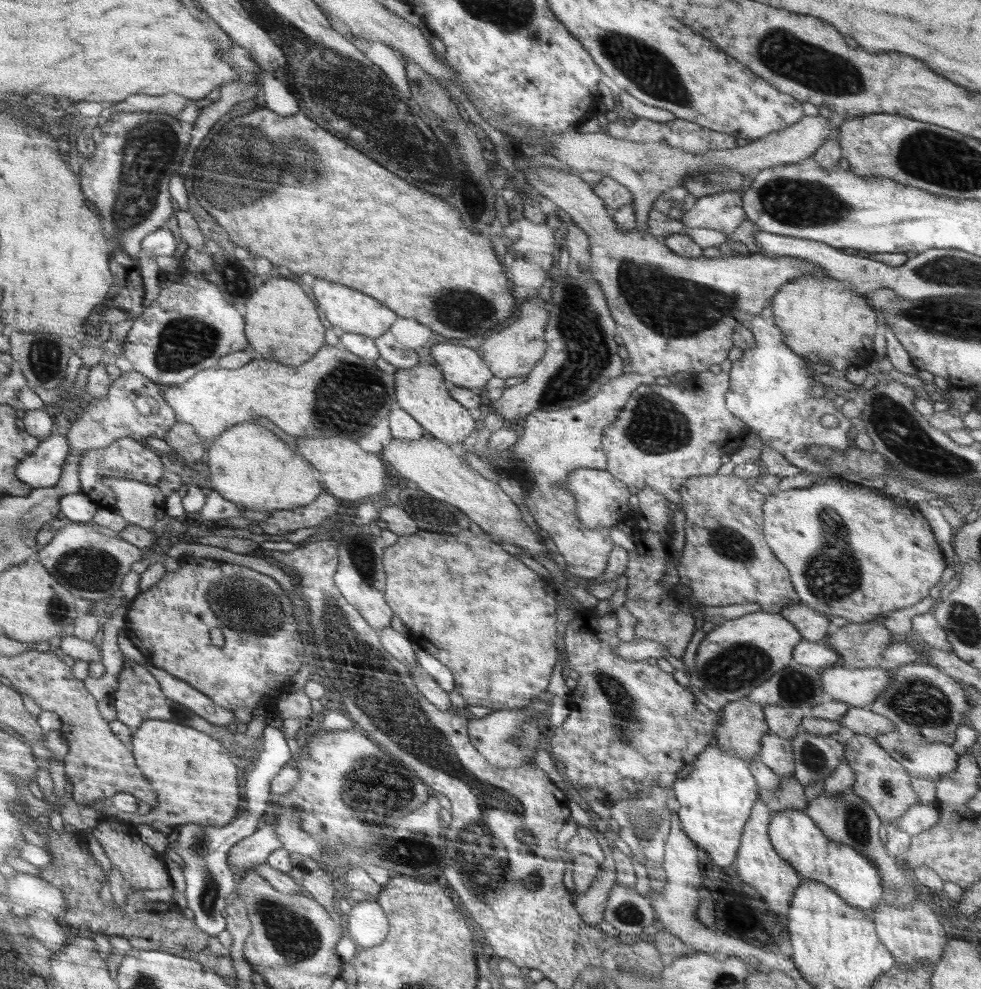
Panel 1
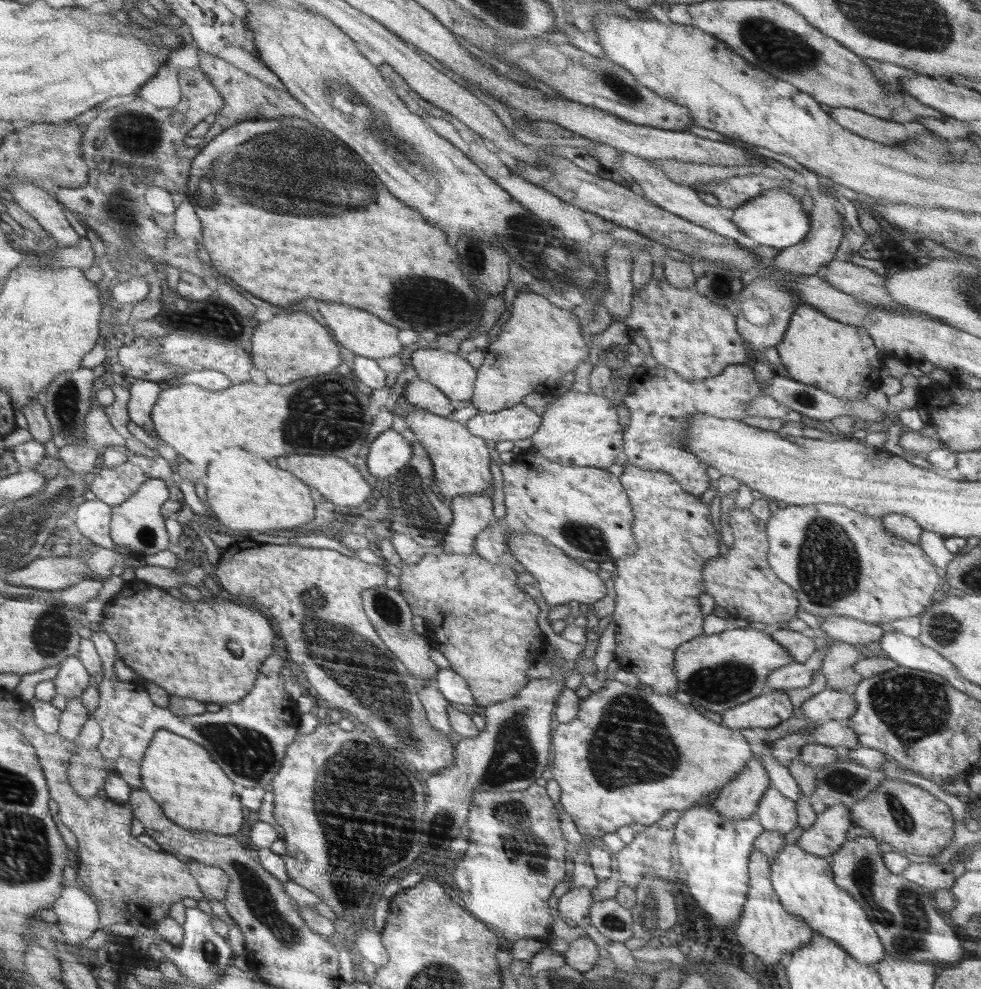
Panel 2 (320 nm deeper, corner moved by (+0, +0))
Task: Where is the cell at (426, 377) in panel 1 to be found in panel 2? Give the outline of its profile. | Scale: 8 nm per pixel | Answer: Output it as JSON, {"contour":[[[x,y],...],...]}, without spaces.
{"contour":[[[417,408],[404,416],[408,420],[410,430],[428,453],[433,464],[433,474],[436,484],[434,489],[441,499],[451,502],[461,494],[482,494],[493,489],[492,474],[490,474],[490,458],[484,438],[474,435],[458,422],[446,420],[446,416],[434,414],[425,408]]]}

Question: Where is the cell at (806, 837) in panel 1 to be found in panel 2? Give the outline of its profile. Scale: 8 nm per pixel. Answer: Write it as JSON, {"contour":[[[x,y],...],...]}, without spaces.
{"contour":[[[796,841],[785,845],[774,863],[774,890],[782,905],[804,918],[817,934],[836,941],[852,958],[866,966],[873,966],[885,958],[885,950],[870,919],[852,895],[834,883],[833,870],[828,858],[810,854]]]}

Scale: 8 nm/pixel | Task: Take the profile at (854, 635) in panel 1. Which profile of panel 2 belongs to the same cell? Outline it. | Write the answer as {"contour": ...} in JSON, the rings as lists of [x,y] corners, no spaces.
{"contour":[[[836,641],[823,652],[821,672],[825,676],[827,686],[834,690],[851,692],[862,679],[853,666],[866,658],[860,653],[860,646]]]}

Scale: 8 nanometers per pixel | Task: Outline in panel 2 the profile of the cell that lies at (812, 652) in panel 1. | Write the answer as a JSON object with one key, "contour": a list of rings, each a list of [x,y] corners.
{"contour":[[[793,660],[789,665],[769,674],[766,691],[804,688],[813,681],[814,674],[816,670],[812,671],[804,662]]]}

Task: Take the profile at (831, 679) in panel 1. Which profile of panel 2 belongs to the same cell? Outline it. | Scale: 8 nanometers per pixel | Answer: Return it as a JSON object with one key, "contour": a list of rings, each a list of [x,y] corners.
{"contour":[[[824,689],[812,698],[803,702],[800,712],[803,716],[818,720],[820,723],[826,720],[842,720],[851,718],[857,709],[857,702],[848,690]]]}

